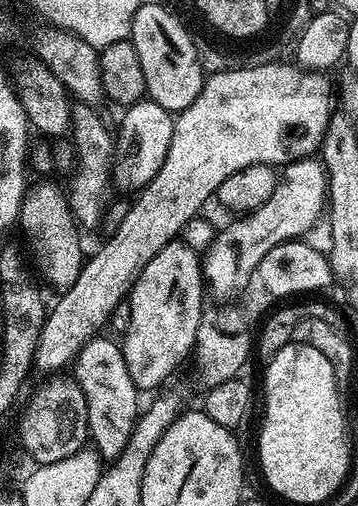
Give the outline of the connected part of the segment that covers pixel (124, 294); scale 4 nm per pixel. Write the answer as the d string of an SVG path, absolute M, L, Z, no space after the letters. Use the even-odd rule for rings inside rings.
M273 62L269 64L254 65L251 68L238 68L230 71L211 71L209 75L202 81L202 89L196 98L196 102L192 102L192 106L188 106L182 112L174 116L174 129L172 130L172 146L168 146L168 158L164 158L164 166L160 166L160 170L156 174L156 178L152 178L152 182L148 182L148 186L137 193L134 205L127 210L122 216L122 221L118 224L114 236L110 236L102 245L99 246L98 252L90 252L88 259L85 261L80 276L73 283L71 288L57 297L59 299L52 304L52 307L46 313L46 321L42 327L40 334L40 342L38 348L34 351L34 363L40 369L43 368L46 374L54 374L65 366L73 365L75 357L78 356L80 349L99 335L98 332L110 320L110 315L118 308L118 303L125 301L130 295L130 287L136 282L138 275L144 270L144 266L148 266L148 262L152 262L152 258L156 258L156 254L160 254L160 250L164 250L164 246L168 246L172 241L179 239L182 228L185 224L191 223L195 218L194 215L205 206L209 200L217 193L220 182L224 182L224 178L236 174L236 170L244 170L244 166L252 166L253 164L268 164L271 166L285 166L291 164L294 160L304 160L313 157L315 153L321 149L322 139L326 134L326 127L330 122L330 117L336 108L336 96L332 91L332 80L318 70L307 70L297 63L282 64L286 62Z

